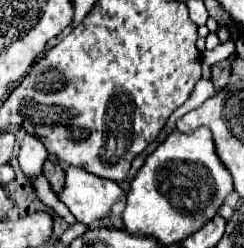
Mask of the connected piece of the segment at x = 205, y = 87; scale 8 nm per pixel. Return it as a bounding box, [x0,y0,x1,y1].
[174,79,216,117]

